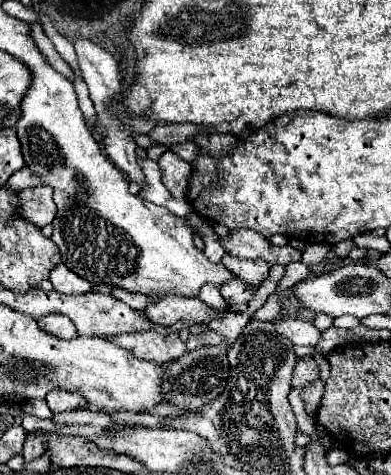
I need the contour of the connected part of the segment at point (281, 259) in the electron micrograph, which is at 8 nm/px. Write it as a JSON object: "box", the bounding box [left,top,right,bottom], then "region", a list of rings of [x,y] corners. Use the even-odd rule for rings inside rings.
{"box":[222,229,302,265],"region":[[[250,229],[232,231],[230,237],[226,237],[222,241],[222,245],[226,251],[230,251],[230,255],[234,255],[238,259],[264,259],[270,265],[274,265],[274,263],[288,265],[292,261],[302,259],[300,249],[296,249],[292,245],[276,247],[266,237],[262,237]]]}

